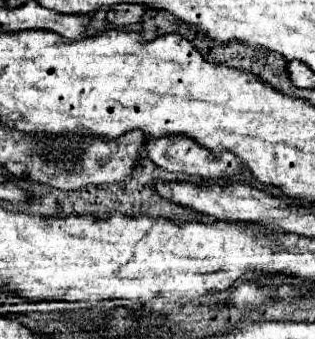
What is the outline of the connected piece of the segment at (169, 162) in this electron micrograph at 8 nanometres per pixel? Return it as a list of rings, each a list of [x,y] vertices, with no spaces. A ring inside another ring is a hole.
[[[164,136],[146,140],[146,156],[168,172],[194,174],[200,178],[228,178],[238,170],[239,162],[231,152],[222,152],[220,158],[224,166],[216,158],[208,158],[206,150],[198,146],[194,140],[186,136]]]

